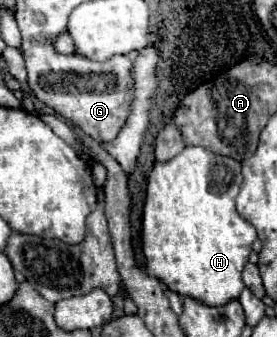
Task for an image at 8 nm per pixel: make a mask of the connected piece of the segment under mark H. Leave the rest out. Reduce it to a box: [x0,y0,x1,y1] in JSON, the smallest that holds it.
[143,146,257,306]

